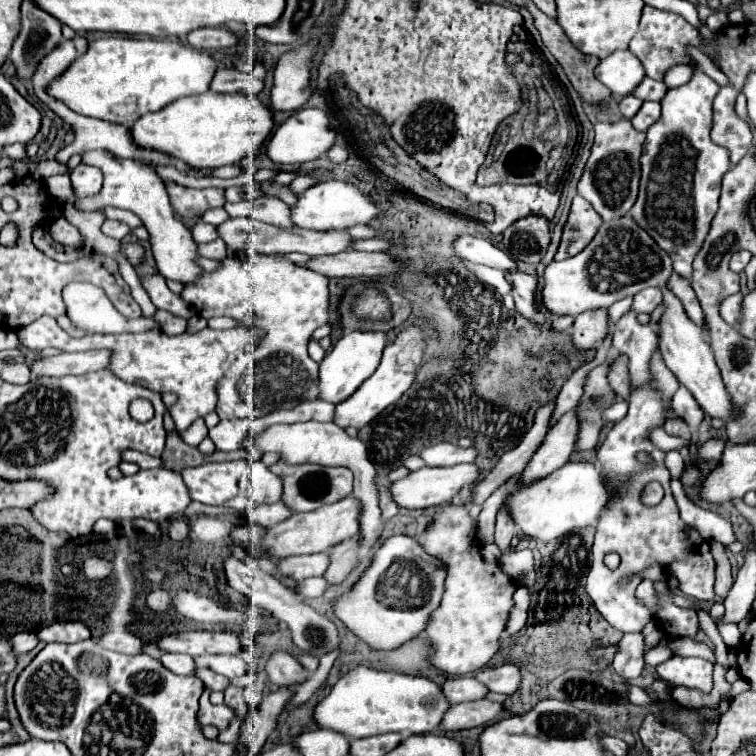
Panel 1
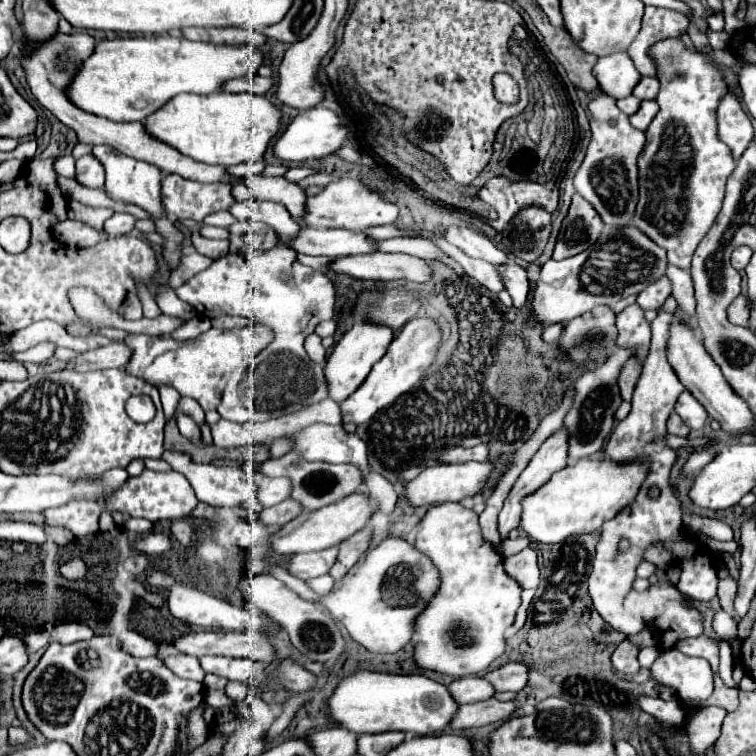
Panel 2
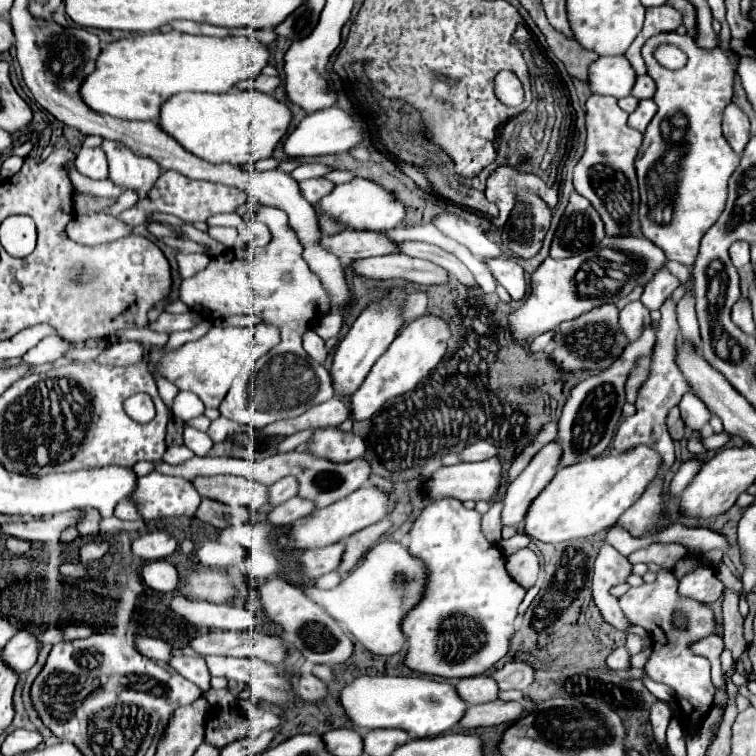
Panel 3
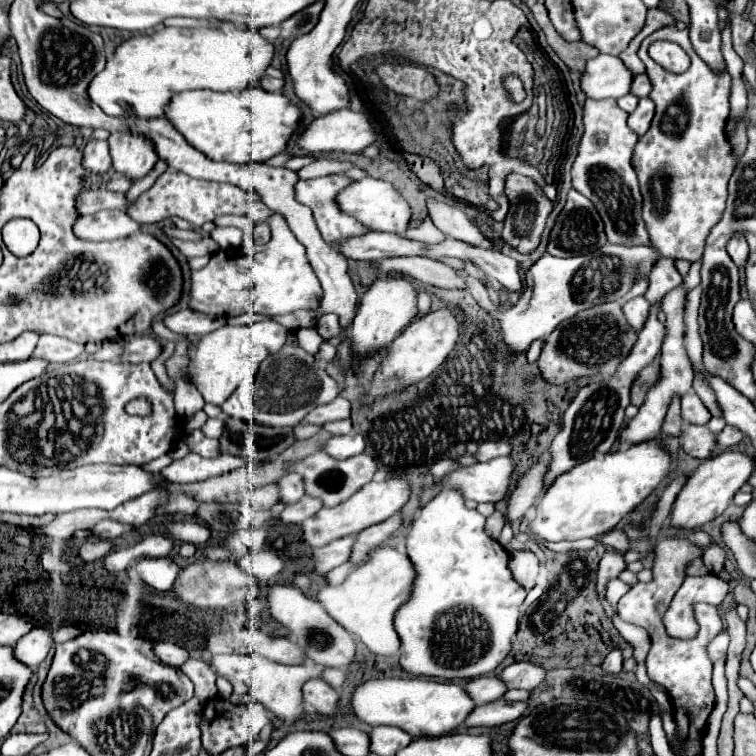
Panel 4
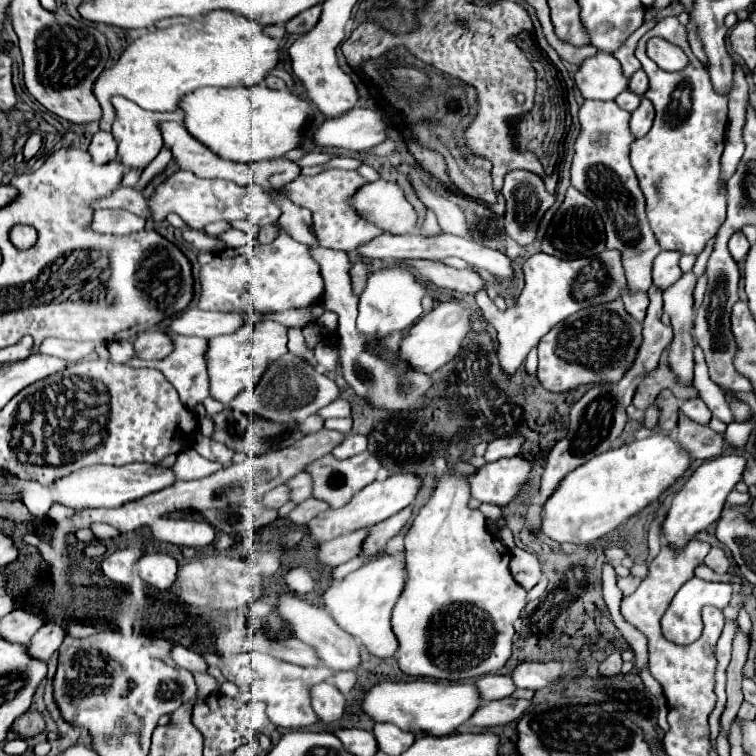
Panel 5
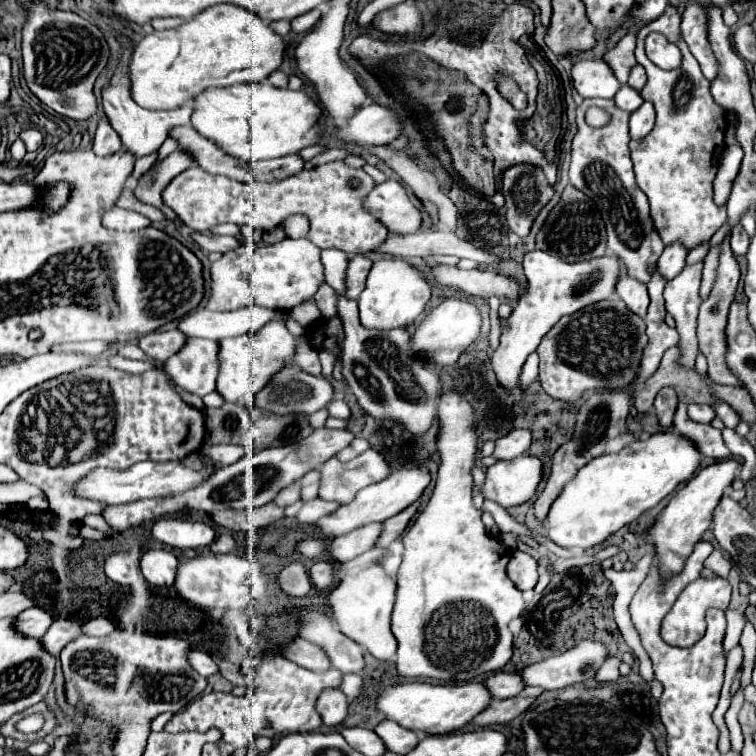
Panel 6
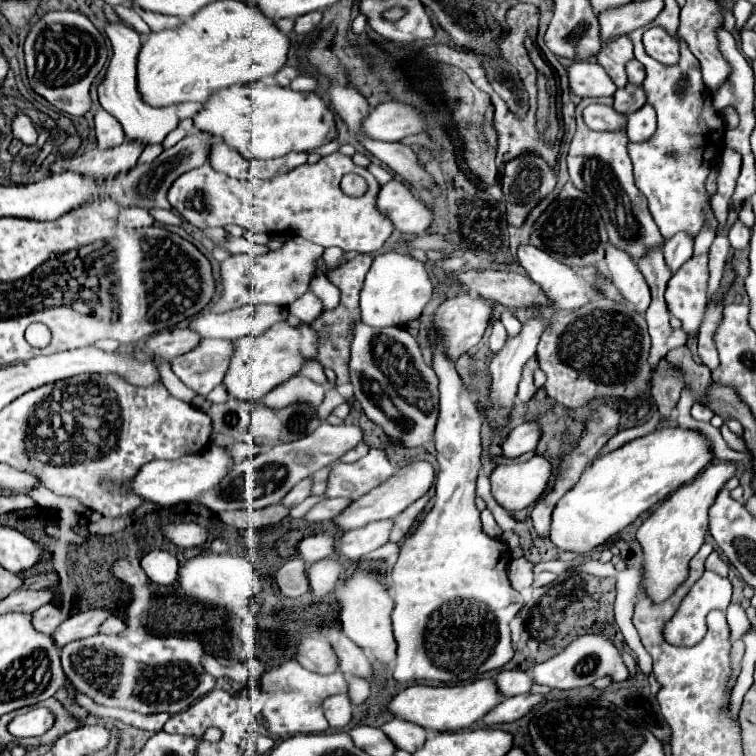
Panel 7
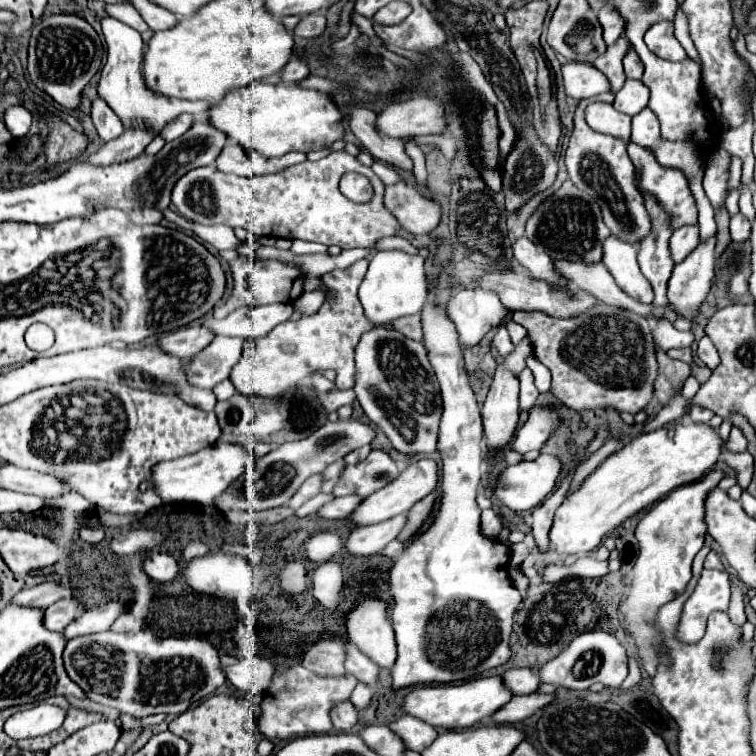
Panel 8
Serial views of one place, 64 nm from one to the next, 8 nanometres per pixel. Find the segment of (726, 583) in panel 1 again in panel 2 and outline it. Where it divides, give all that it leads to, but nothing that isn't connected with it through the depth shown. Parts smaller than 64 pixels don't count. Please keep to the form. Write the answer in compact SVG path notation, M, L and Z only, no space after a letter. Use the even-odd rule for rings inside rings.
M732 578L720 580L720 584L718 584L720 606L722 606L722 610L726 610L726 612L732 616L732 620L738 624L738 622L740 622L740 616L738 616L736 610L734 610L734 596L736 596L736 582L734 582Z

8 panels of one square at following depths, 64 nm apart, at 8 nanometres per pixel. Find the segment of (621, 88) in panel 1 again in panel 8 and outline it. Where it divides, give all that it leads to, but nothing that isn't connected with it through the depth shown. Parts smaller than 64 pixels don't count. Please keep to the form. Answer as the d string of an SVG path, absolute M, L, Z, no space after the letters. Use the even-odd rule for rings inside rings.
M568 62L562 66L562 76L564 76L566 96L574 100L592 98L610 90L606 76L596 68L592 68L590 64Z

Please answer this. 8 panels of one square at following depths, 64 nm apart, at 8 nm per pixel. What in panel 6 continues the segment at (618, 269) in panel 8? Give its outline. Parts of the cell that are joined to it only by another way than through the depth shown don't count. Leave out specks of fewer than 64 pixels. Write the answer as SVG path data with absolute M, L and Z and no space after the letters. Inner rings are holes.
M626 272L620 274L618 282L616 282L616 294L628 304L628 308L632 312L636 312L640 318L646 316L646 308L650 304L650 298L648 298L648 290L646 290L646 284L642 284L640 280L628 276Z

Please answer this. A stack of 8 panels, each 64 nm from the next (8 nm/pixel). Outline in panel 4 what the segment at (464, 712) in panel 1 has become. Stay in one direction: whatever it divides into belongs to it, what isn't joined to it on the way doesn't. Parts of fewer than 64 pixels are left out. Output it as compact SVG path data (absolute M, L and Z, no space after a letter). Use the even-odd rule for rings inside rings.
M500 698L500 700L488 702L488 704L476 706L464 724L466 726L488 726L488 728L502 726L506 722L518 720L524 714L526 706L528 706L528 702L508 702L508 700Z

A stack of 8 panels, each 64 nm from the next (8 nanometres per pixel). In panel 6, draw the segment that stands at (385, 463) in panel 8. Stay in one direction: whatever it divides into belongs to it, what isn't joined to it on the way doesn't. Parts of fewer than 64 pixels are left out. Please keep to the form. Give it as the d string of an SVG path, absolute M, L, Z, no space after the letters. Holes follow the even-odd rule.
M372 448L350 462L332 458L320 466L320 498L348 504L362 488L384 480L390 470L392 468L386 458Z

